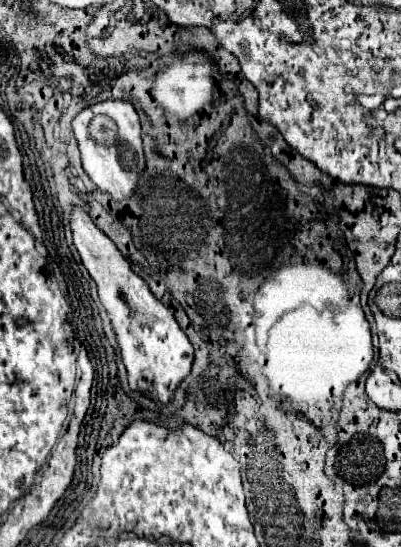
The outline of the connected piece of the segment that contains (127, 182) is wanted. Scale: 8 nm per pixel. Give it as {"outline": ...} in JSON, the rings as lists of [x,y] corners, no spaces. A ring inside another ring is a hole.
{"outline":[[[103,100],[97,104],[91,104],[87,108],[83,108],[75,120],[73,120],[73,132],[75,138],[79,142],[79,150],[81,150],[81,162],[85,172],[89,174],[89,178],[93,180],[93,184],[97,184],[99,190],[105,190],[107,194],[111,194],[115,200],[123,200],[127,196],[133,194],[135,180],[137,174],[143,170],[145,166],[145,158],[143,158],[143,150],[141,150],[141,142],[137,140],[137,112],[135,108],[127,102],[127,100]],[[97,114],[105,114],[109,116],[115,126],[117,126],[117,140],[113,144],[99,144],[91,138],[89,134],[89,122],[93,120],[93,116]]]}

